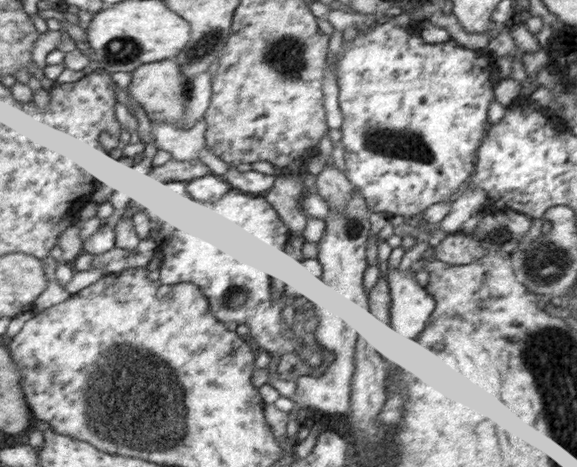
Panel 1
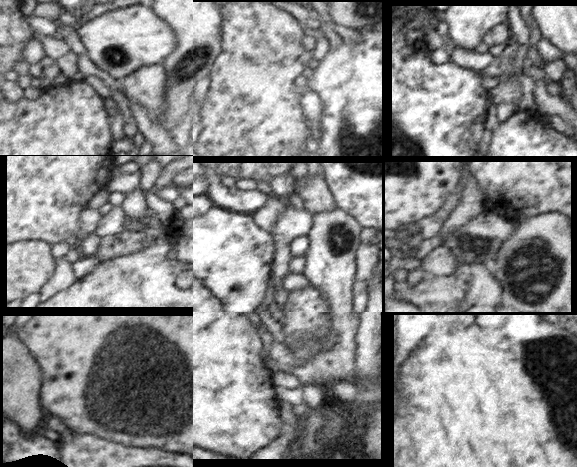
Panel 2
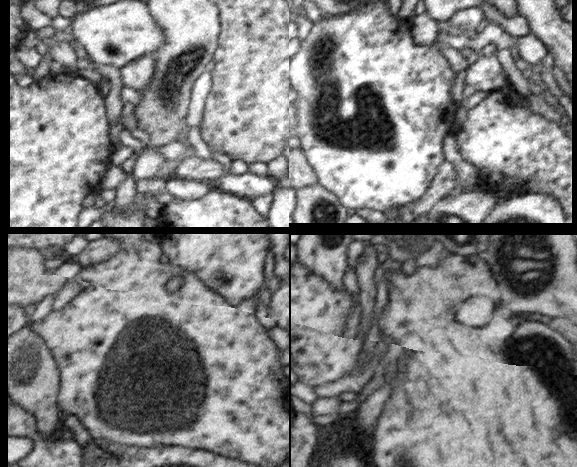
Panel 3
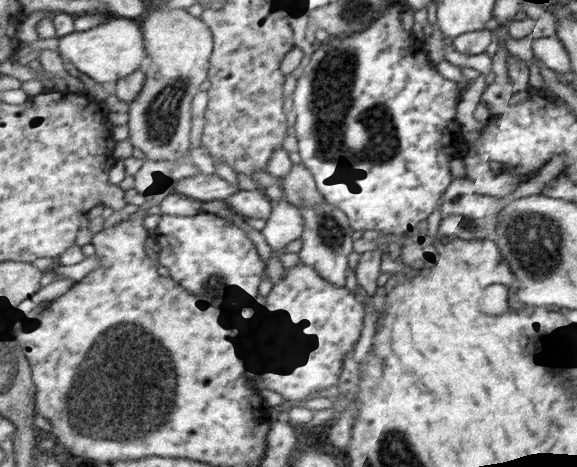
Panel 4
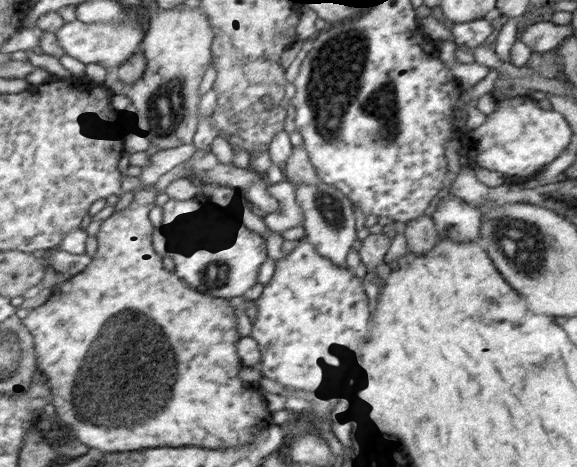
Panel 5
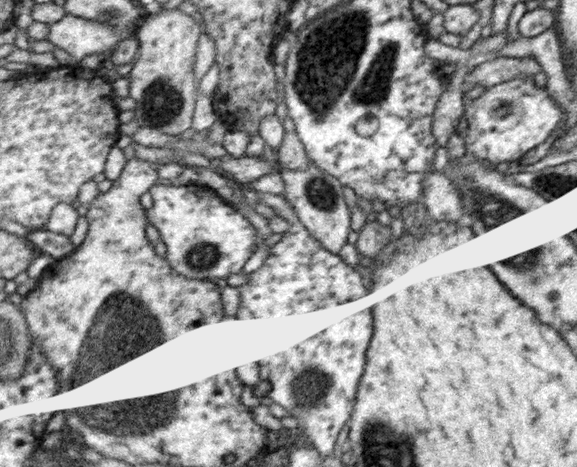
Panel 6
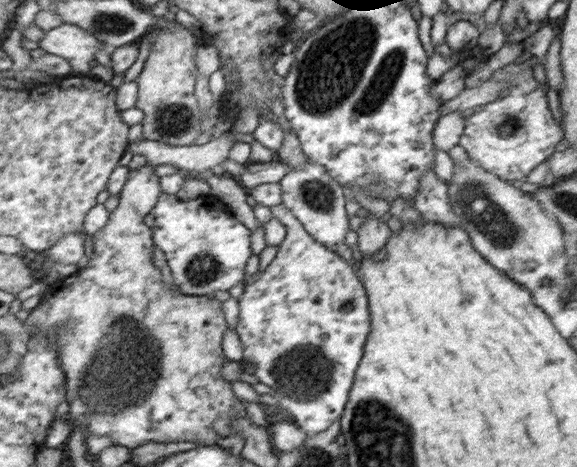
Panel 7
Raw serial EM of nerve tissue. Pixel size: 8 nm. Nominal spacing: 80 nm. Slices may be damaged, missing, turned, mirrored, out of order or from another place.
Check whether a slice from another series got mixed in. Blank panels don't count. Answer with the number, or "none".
none

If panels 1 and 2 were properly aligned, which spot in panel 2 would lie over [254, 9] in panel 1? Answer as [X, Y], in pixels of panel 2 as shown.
[245, 21]

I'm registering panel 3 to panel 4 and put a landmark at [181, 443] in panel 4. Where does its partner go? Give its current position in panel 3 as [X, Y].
[206, 433]

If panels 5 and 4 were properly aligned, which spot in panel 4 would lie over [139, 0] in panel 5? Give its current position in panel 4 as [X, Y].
[133, 11]

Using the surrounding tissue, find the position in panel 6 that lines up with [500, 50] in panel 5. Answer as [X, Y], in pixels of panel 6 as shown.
[494, 34]

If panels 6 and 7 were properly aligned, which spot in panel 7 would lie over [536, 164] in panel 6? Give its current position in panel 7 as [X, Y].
[542, 180]

